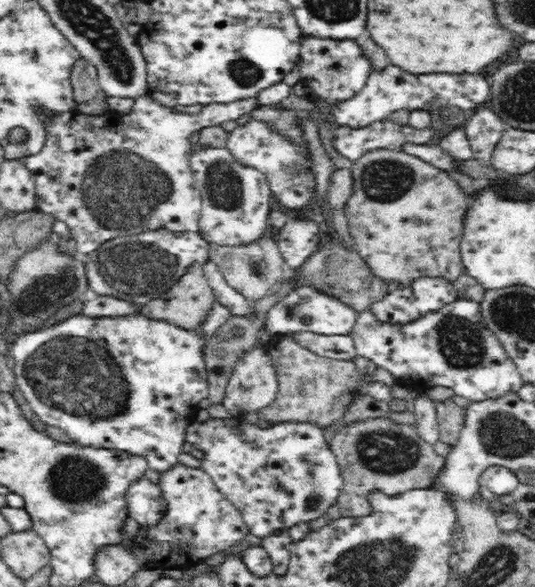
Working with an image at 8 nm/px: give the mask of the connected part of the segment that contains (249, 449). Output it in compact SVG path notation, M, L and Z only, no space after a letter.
M210 418L206 422L196 421L188 426L186 441L205 453L202 469L212 476L219 490L238 506L248 524L249 533L261 538L292 529L296 525L309 525L312 521L326 517L328 511L338 504L346 485L340 462L330 443L326 442L324 431L312 423L288 421L260 428L247 424L242 418Z

